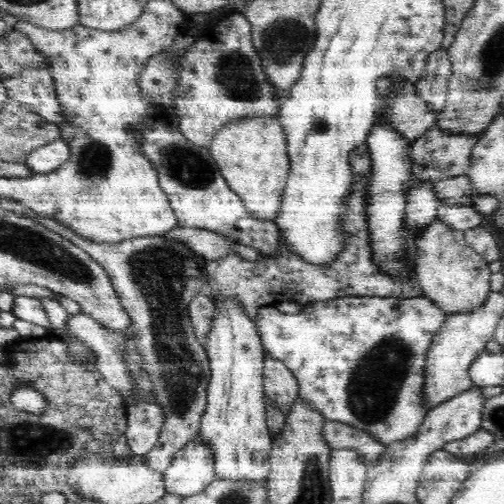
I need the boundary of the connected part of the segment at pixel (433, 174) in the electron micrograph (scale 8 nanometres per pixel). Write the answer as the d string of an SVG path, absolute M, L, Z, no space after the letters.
M437 127L429 128L419 139L411 144L411 173L416 184L420 182L436 183L444 178L463 176L467 172L471 159L472 145L481 137L481 134L468 136L467 134L449 134Z

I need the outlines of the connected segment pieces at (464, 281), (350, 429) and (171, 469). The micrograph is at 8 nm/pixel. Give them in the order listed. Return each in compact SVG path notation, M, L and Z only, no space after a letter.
M437 220L415 237L417 266L414 268L415 280L422 288L424 297L434 301L445 313L472 312L484 305L491 290L489 262L482 259L466 243L463 232L448 227Z
M325 421L322 439L332 449L352 449L362 455L364 464L370 467L377 463L379 456L386 450L386 445L354 426L340 421Z
M196 437L176 452L165 470L165 493L182 499L194 496L204 492L214 479L214 451Z

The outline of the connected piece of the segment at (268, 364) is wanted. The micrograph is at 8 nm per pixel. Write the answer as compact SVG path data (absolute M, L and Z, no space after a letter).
M267 354L264 362L264 394L266 404L276 405L284 416L290 405L298 398L298 381L286 364Z

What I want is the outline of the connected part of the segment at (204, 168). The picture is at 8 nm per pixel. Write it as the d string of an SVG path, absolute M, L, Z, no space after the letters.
M150 103L146 108L146 120L142 126L142 155L150 160L158 173L158 183L168 195L180 228L198 228L213 231L230 242L254 248L267 258L280 254L280 234L272 220L263 222L255 218L244 201L230 189L216 160L208 147L189 142L178 128L169 125L170 115L166 105Z

